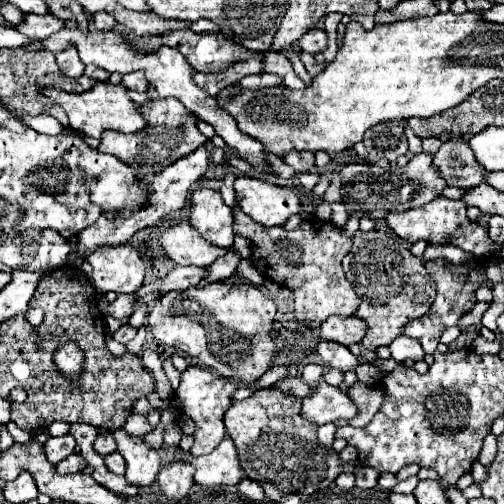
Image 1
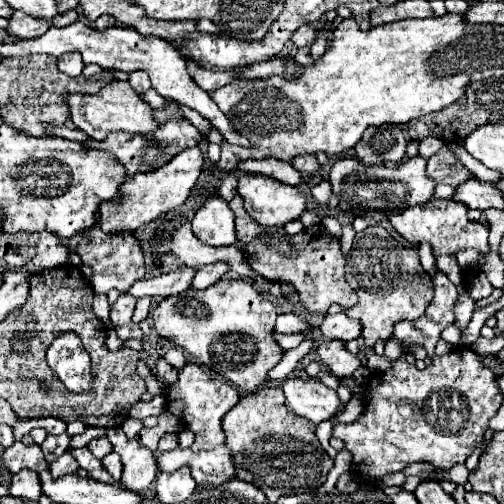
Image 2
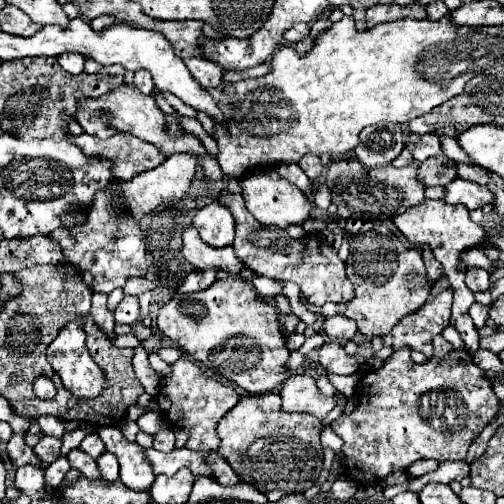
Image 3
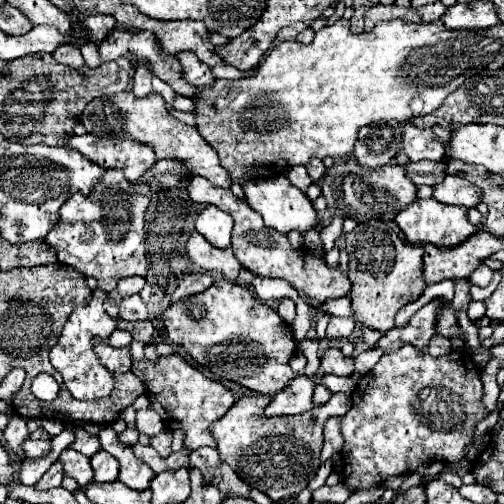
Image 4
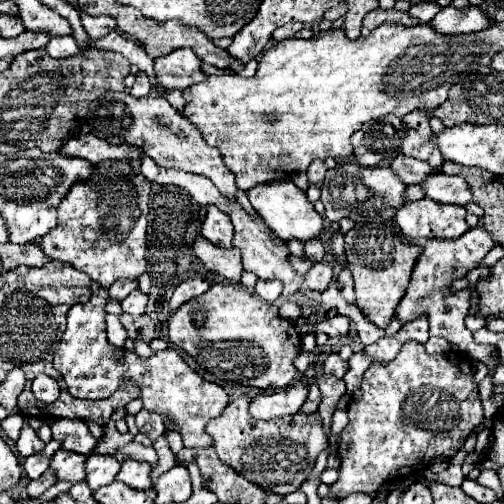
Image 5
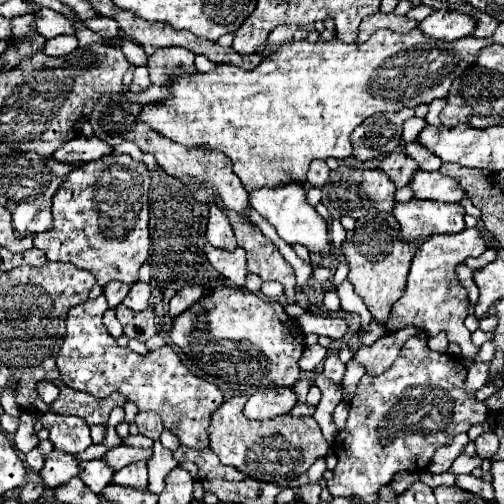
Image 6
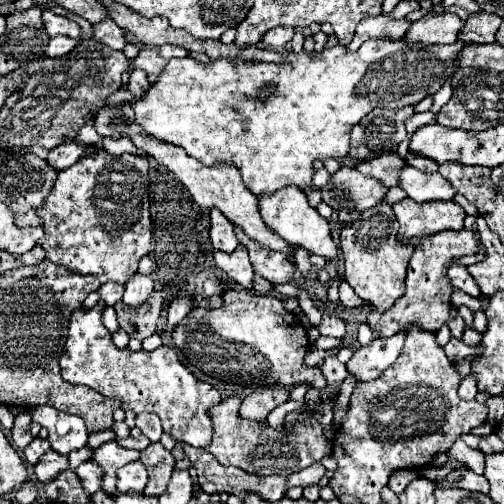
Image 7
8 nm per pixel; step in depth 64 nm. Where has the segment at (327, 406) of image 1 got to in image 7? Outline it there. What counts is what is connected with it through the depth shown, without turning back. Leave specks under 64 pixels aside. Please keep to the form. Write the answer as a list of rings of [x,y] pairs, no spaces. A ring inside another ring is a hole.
[[[265,388],[246,396],[242,400],[238,414],[244,420],[264,420],[270,414],[270,410],[274,410],[278,404],[286,400],[288,400],[286,388]]]

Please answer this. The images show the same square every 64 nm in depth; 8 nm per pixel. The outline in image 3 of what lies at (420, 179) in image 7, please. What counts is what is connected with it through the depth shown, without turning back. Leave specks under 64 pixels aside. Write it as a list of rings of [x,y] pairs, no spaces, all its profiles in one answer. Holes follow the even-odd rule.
[[[456,178],[444,186],[442,200],[446,200],[448,204],[462,204],[462,206],[474,210],[474,208],[482,208],[484,204],[490,204],[492,196],[486,186]]]

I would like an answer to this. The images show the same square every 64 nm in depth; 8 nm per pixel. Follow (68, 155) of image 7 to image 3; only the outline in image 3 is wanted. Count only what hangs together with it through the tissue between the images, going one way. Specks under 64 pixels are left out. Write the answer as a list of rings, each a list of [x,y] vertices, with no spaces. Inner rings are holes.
[[[118,133],[112,138],[100,140],[90,134],[74,136],[72,142],[90,158],[102,158],[112,162],[112,172],[120,180],[130,180],[132,176],[156,168],[164,156],[152,148],[152,144],[142,144],[140,138],[130,133]]]

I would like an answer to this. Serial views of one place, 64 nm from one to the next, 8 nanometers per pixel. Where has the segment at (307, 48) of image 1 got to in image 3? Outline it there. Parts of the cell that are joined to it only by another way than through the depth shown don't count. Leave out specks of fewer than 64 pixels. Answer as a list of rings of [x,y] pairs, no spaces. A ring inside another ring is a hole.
[[[296,24],[292,26],[290,30],[284,32],[284,42],[290,42],[290,44],[296,44],[300,38],[304,38],[308,34],[308,24]]]

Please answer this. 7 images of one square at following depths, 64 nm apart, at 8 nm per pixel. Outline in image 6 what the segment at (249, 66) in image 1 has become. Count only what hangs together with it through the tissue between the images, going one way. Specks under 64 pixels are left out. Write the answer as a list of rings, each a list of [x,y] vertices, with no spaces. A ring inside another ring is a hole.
[[[158,48],[154,54],[148,56],[148,72],[150,72],[150,82],[156,86],[168,84],[168,78],[174,70],[174,66],[186,66],[194,70],[194,52],[186,48]]]

